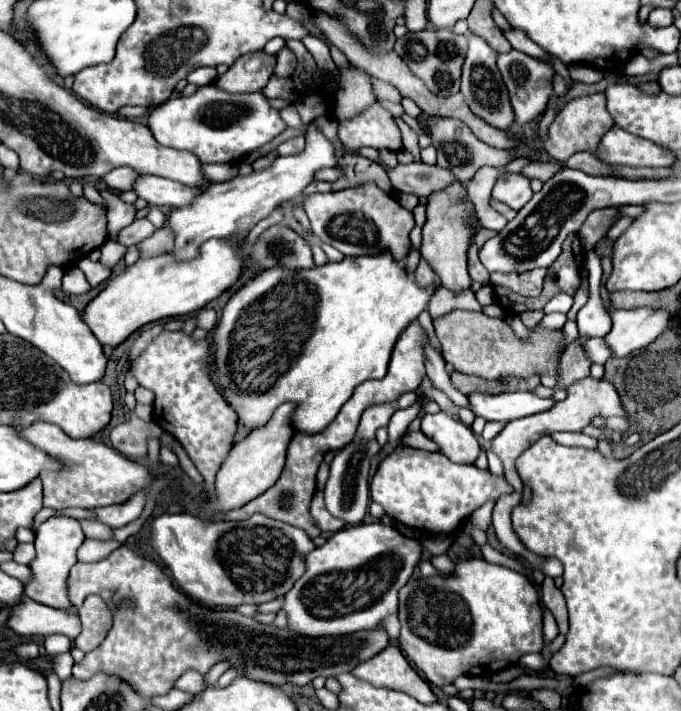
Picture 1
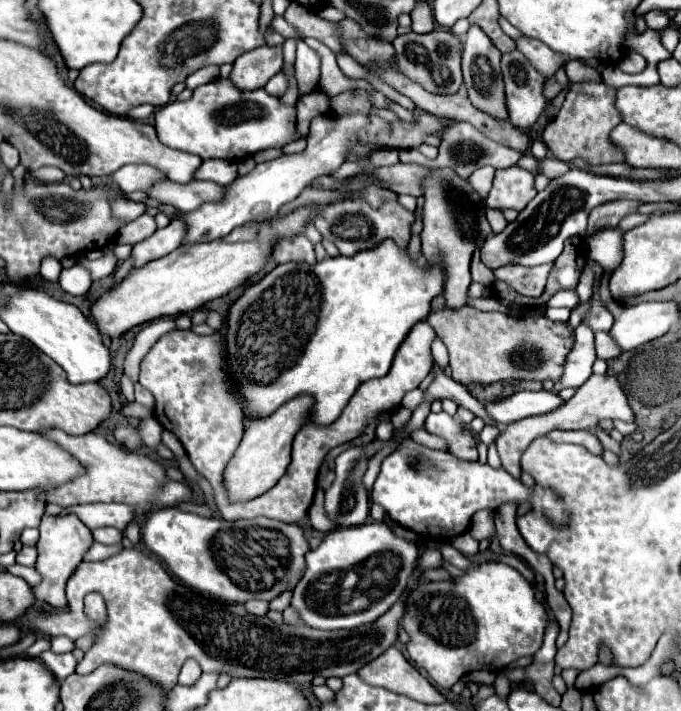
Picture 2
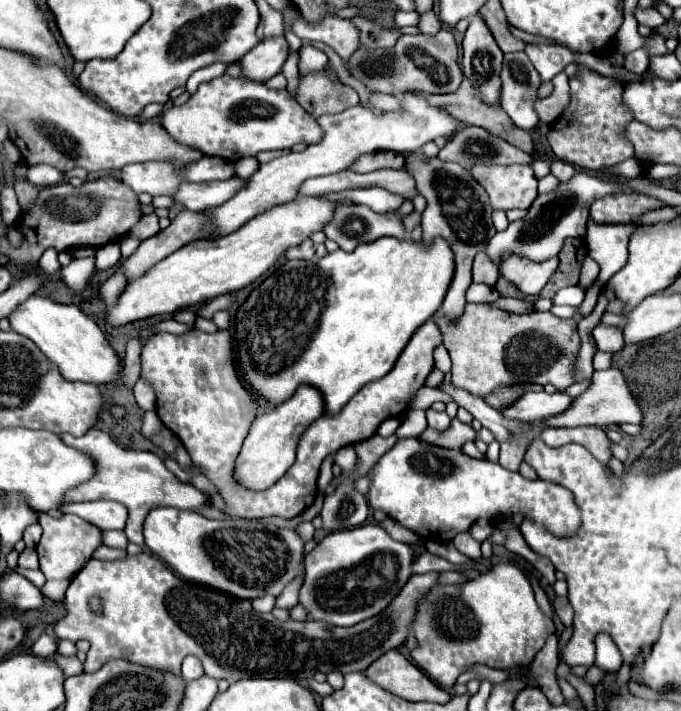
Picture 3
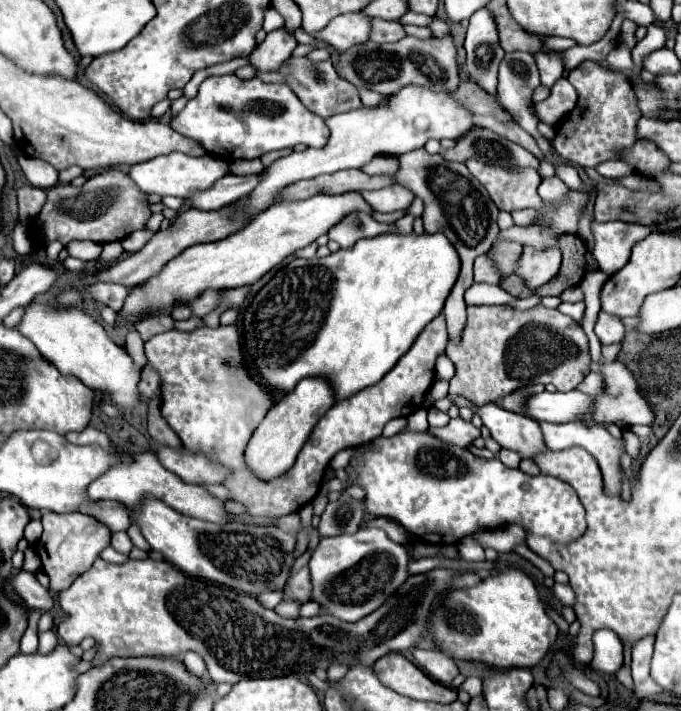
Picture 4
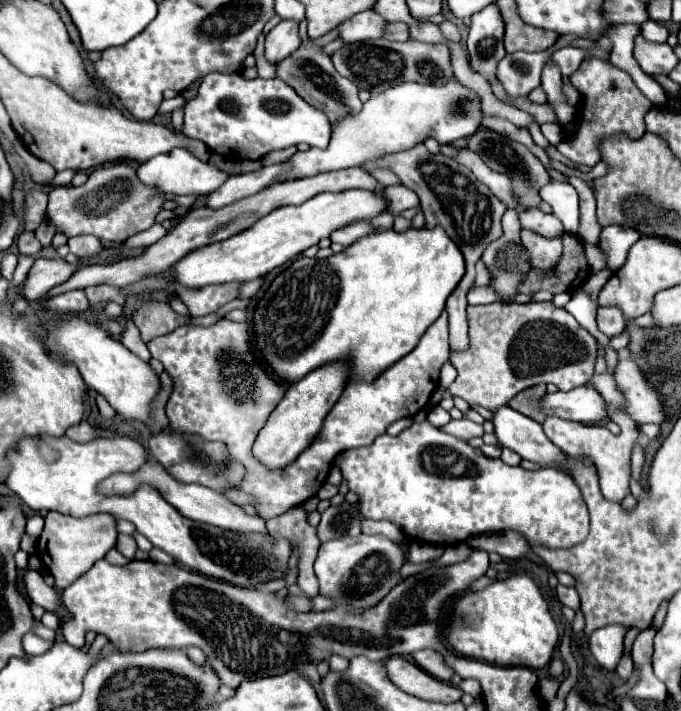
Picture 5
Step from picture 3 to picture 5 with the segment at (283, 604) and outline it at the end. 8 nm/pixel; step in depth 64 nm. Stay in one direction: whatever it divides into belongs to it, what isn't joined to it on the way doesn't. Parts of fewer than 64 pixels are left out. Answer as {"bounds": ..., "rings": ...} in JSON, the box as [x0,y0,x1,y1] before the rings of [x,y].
{"bounds":[266,506,320,596],"rings":[[[296,506],[290,508],[288,512],[284,512],[282,516],[270,518],[266,522],[270,536],[280,536],[284,540],[288,540],[292,544],[292,550],[298,550],[298,586],[310,596],[318,596],[320,586],[314,574],[314,560],[316,560],[316,552],[320,548],[318,536],[316,536],[316,528],[312,528],[306,522],[306,510],[304,506]]]}

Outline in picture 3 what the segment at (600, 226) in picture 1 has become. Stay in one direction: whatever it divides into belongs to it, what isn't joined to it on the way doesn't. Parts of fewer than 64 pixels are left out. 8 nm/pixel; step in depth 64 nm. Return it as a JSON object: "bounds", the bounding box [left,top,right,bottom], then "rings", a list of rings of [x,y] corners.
{"bounds":[590,194,664,224],"rings":[[[612,194],[604,200],[596,200],[590,208],[590,216],[598,224],[616,224],[616,222],[634,222],[650,210],[662,208],[664,202],[646,194]]]}

